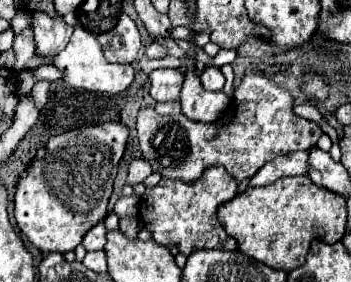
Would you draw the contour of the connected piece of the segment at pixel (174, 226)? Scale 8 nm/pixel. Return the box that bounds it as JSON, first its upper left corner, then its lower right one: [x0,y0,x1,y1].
[140,165,238,255]

